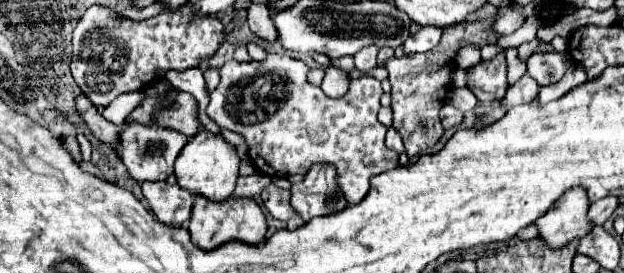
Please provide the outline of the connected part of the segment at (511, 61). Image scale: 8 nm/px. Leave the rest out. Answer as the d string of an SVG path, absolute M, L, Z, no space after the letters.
M510 47L506 52L507 65L507 79L509 86L513 85L526 72L526 63L521 62L517 58L517 48Z

